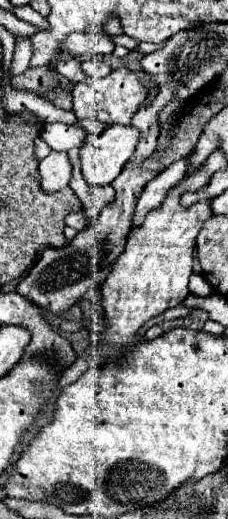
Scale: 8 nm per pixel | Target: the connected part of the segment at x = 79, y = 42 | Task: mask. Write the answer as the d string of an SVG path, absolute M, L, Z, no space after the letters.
M69 33L63 41L61 41L61 51L67 51L75 57L81 55L105 55L105 53L113 53L113 43L109 41L109 37L105 33Z

